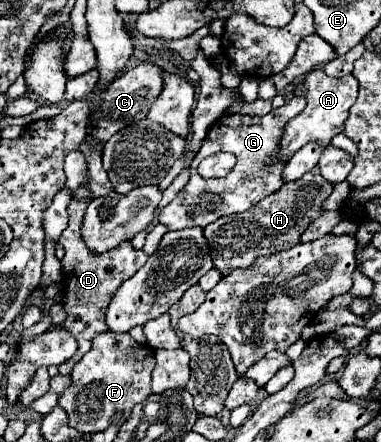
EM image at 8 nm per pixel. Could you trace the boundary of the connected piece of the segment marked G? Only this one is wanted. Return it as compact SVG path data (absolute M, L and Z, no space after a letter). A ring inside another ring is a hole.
M294 97L284 107L272 109L264 117L252 117L252 115L240 115L240 113L220 117L210 127L200 153L190 163L192 177L190 177L188 185L176 195L176 199L170 205L166 205L160 211L158 221L162 225L166 225L168 231L178 231L178 229L186 229L186 227L202 227L204 229L206 225L214 223L216 219L220 219L224 215L232 215L232 213L242 213L242 211L250 209L252 205L256 205L260 199L278 191L282 187L282 169L284 169L284 163L274 161L274 157L278 153L278 143L284 133L284 125L292 117L296 117L304 107L306 107L306 99ZM218 151L234 153L236 167L222 179L202 179L196 171L198 163L202 161L202 157L214 155Z

